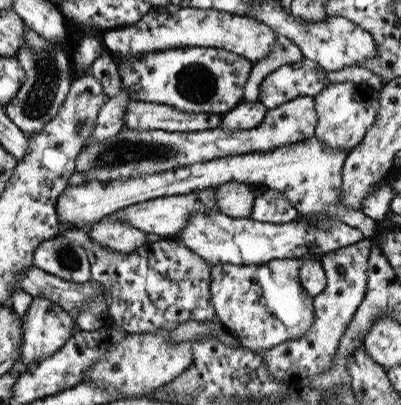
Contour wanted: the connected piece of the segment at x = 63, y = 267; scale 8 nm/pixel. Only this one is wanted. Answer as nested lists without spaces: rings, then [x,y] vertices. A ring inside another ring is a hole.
[[[65,237],[43,241],[34,252],[33,265],[74,283],[86,283],[91,279],[91,265],[85,247]]]

